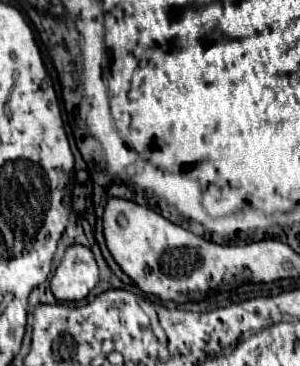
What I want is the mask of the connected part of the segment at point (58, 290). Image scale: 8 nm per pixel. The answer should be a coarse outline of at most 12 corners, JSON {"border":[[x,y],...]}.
{"border":[[70,246],[51,277],[59,301],[79,301],[99,281],[90,248]]}

